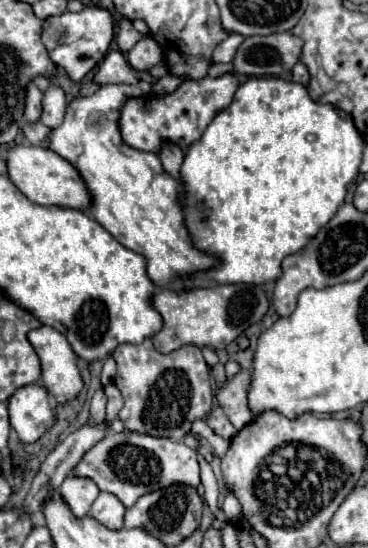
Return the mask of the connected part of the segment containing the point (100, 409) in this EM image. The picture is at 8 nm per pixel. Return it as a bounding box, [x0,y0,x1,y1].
[90,389,106,425]

